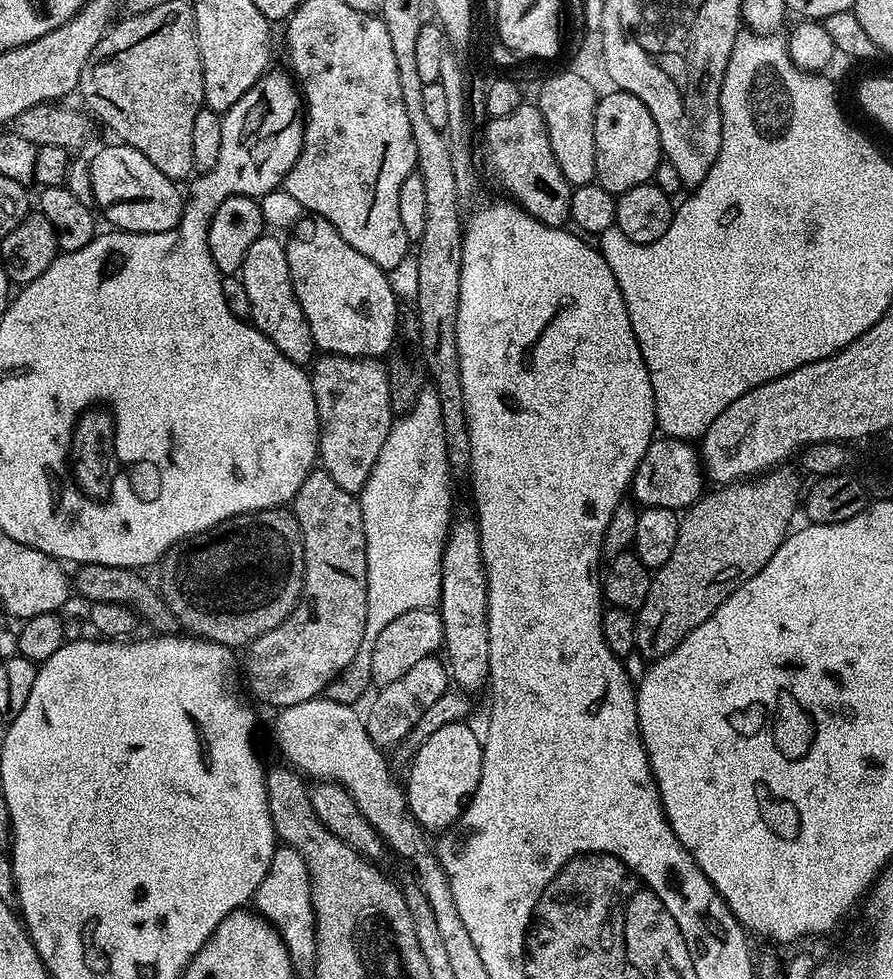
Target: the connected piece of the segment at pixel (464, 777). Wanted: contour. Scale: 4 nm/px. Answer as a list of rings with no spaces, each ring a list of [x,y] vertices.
[[[468,722],[442,726],[442,730],[434,730],[430,738],[422,741],[418,751],[411,757],[408,786],[406,784],[408,809],[422,829],[439,834],[455,824],[482,778],[483,757],[481,737],[478,732],[476,736]]]

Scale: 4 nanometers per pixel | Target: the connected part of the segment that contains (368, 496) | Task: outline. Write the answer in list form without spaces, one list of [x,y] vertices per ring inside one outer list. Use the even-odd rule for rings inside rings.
[[[433,390],[421,392],[409,412],[393,419],[390,434],[386,434],[386,442],[382,442],[382,450],[378,450],[378,462],[374,462],[374,470],[370,470],[370,478],[366,478],[366,486],[358,493],[360,509],[362,510],[362,526],[366,530],[366,630],[362,634],[360,656],[368,657],[374,650],[374,642],[398,614],[406,614],[406,610],[435,609],[440,602],[440,575],[442,574],[442,554],[444,544],[448,540],[448,530],[454,519],[452,513],[452,496],[448,493],[448,476],[450,467],[447,462],[446,434],[443,433],[441,407],[438,394]]]

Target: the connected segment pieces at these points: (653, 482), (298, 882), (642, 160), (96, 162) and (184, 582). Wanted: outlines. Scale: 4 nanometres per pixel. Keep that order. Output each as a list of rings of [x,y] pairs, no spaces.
[[[656,438],[632,476],[630,496],[641,509],[687,510],[700,499],[705,491],[704,484],[706,485],[706,476],[702,471],[699,451],[689,441]]]
[[[287,846],[277,847],[268,872],[256,887],[255,911],[279,932],[293,957],[311,961],[316,946],[316,915],[312,909],[312,890],[308,882],[308,867],[304,859]]]
[[[611,90],[599,97],[594,114],[594,146],[596,147],[596,180],[608,192],[619,194],[634,186],[649,183],[656,175],[656,167],[662,163],[658,126],[654,126],[654,118],[650,118],[650,110],[634,94]]]
[[[111,142],[105,148],[100,148],[93,154],[92,160],[87,161],[88,173],[90,174],[90,182],[92,187],[92,204],[98,209],[99,215],[109,220],[113,229],[122,232],[161,232],[162,230],[170,230],[180,220],[180,216],[184,212],[184,200],[182,192],[170,178],[166,178],[166,174],[162,174],[162,170],[158,170],[158,166],[154,166],[154,162],[150,162],[150,158],[146,158],[146,154],[142,154],[138,150],[134,150],[128,144],[123,142]]]
[[[287,507],[247,512],[223,520],[204,532],[179,540],[158,562],[158,591],[185,633],[201,640],[213,640],[233,650],[243,649],[262,634],[274,630],[300,601],[304,590],[304,539],[295,515]]]

